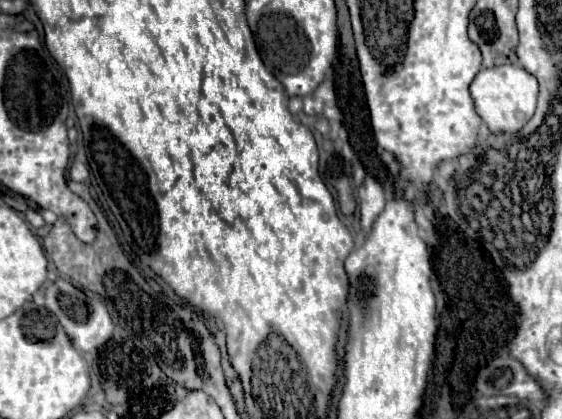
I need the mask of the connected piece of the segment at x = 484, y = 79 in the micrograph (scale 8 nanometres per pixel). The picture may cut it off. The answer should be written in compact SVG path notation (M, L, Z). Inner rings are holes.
M497 66L479 70L475 80L471 82L471 96L475 100L477 114L483 118L483 122L489 126L493 134L517 134L535 114L537 88L537 78L521 66Z

